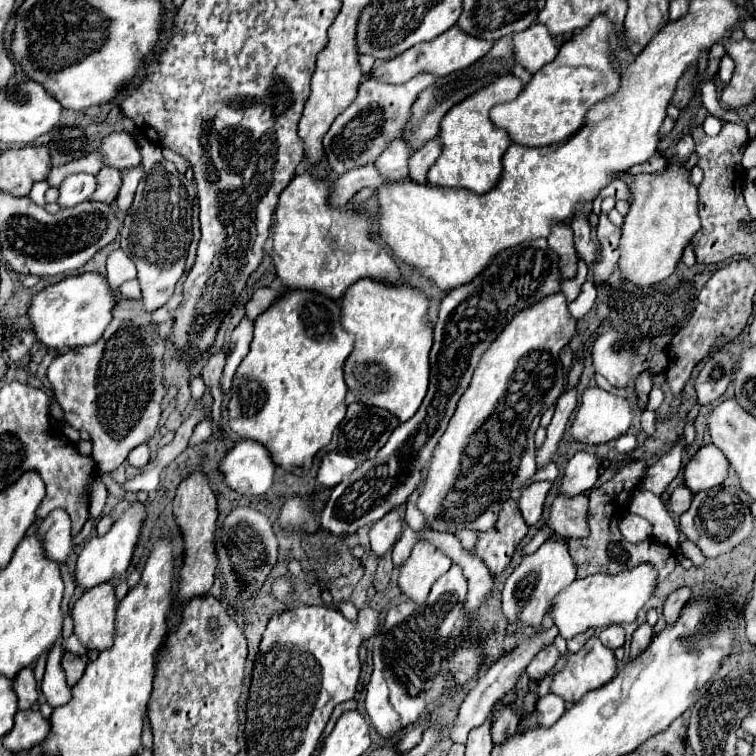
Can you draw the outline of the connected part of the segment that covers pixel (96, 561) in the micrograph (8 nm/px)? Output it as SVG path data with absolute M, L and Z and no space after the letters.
M136 503L132 505L116 523L114 527L102 535L102 537L92 537L82 553L78 555L78 561L76 561L76 571L74 571L74 579L78 583L78 587L82 591L88 591L100 583L106 583L114 577L122 577L130 565L130 557L132 557L132 551L134 551L134 545L138 541L138 535L140 535L140 527L142 527L142 521L146 517L146 511L144 511L144 505L142 503Z

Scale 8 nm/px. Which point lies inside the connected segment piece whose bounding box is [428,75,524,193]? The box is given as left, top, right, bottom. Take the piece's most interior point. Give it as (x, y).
(472, 146)

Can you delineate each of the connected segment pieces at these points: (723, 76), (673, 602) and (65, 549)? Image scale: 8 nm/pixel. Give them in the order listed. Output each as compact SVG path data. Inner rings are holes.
M725 54L721 58L720 63L719 63L718 75L719 75L720 80L723 82L723 86L718 87L718 90L720 92L730 82L734 69L735 69L734 61L731 59L731 57L728 54Z
M680 587L676 591L672 591L668 595L668 599L664 601L664 617L666 617L666 623L672 623L678 619L678 613L680 609L684 607L684 603L692 597L692 589L690 587Z
M54 509L42 521L42 527L38 529L38 533L42 533L42 537L44 537L46 555L54 561L66 563L66 559L76 549L74 535L72 535L72 523L70 523L70 517L66 515L64 509Z

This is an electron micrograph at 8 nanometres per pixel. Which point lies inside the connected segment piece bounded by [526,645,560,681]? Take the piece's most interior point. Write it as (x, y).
(544, 661)

